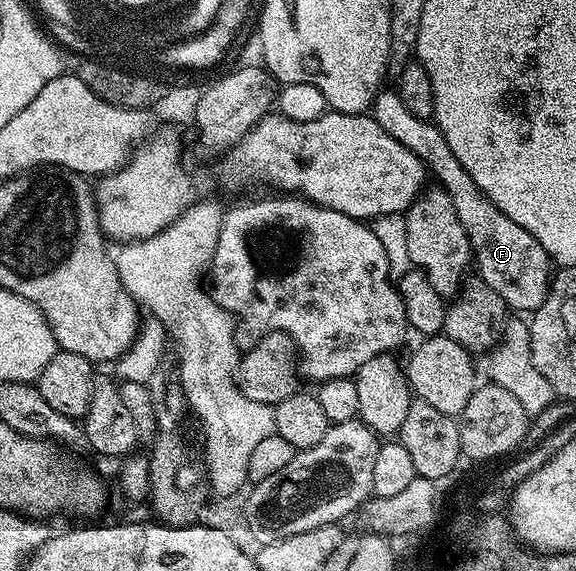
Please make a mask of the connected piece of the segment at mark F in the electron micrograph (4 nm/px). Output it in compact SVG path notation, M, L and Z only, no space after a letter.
M382 89L378 91L373 99L371 108L373 120L387 132L390 137L395 137L399 145L407 145L415 157L419 157L425 163L428 174L433 175L436 182L451 197L451 205L455 205L455 213L459 213L459 221L469 238L469 244L473 250L475 260L475 271L480 279L484 281L499 297L503 297L506 308L510 312L526 311L532 313L543 305L543 301L549 292L551 282L551 260L548 253L523 229L523 225L515 225L507 213L499 210L492 201L471 181L467 169L459 162L459 157L447 145L447 137L437 124L428 120L415 117L407 105L397 96L396 90Z

